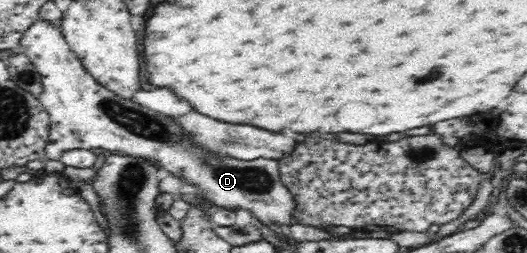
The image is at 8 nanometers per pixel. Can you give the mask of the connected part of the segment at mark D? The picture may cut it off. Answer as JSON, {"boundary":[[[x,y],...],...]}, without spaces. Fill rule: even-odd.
{"boundary":[[[37,21],[25,32],[21,38],[20,47],[16,51],[31,60],[42,78],[42,90],[37,98],[51,119],[51,133],[49,133],[46,145],[45,160],[60,161],[63,153],[73,151],[73,149],[86,149],[87,151],[105,149],[106,154],[120,153],[137,159],[146,159],[157,169],[162,169],[169,175],[175,175],[184,183],[192,185],[195,188],[196,197],[207,201],[216,209],[229,209],[234,212],[235,209],[247,209],[263,225],[276,225],[287,233],[291,225],[297,223],[295,220],[297,202],[295,202],[295,196],[291,195],[291,190],[281,180],[278,160],[261,158],[249,161],[223,154],[217,155],[217,152],[211,152],[211,150],[203,148],[199,142],[195,142],[195,136],[191,135],[191,132],[187,133],[181,127],[181,123],[177,123],[177,119],[149,111],[131,98],[121,97],[121,95],[109,91],[109,88],[100,84],[89,74],[83,62],[71,51],[58,24]]]}

